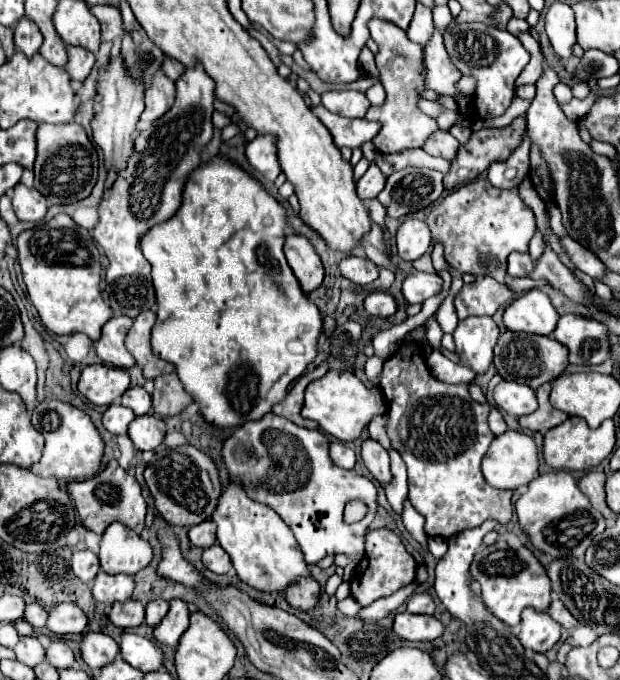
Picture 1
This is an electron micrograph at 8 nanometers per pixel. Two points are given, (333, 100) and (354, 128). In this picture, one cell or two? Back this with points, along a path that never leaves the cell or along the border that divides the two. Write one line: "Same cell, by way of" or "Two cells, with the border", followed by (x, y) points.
Two cells, with the border (321, 104), (324, 105), (324, 107), (328, 109), (330, 113), (342, 115), (342, 117), (365, 118)

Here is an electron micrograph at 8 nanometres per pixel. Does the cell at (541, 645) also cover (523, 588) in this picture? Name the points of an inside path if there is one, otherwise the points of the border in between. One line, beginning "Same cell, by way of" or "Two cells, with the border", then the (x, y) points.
Two cells, with the border (517, 628), (521, 623), (521, 614), (525, 608), (531, 607), (536, 611), (547, 612)

